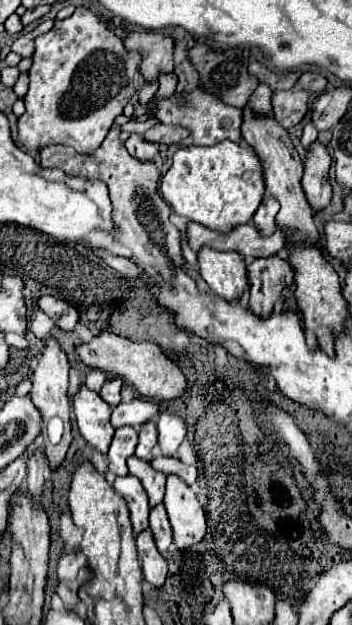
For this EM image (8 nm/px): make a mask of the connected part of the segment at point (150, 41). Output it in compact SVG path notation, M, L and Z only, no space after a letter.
M131 32L125 38L125 48L141 54L145 84L159 80L161 74L173 74L173 40L169 36L157 32Z

